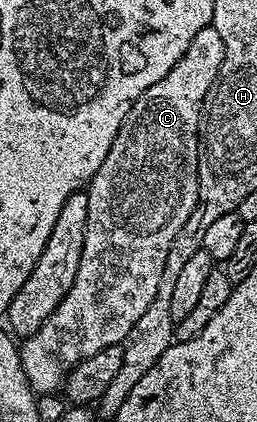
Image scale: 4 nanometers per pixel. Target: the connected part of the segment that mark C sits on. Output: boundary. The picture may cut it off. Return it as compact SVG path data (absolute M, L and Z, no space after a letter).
M212 26L199 30L199 34L195 34L195 39L191 41L191 46L187 46L187 54L183 54L183 58L179 58L179 62L175 62L175 66L171 66L171 70L167 70L167 74L163 78L159 78L159 82L155 82L155 86L146 90L135 102L135 106L131 106L127 118L123 118L123 122L119 126L119 134L115 134L115 142L111 142L111 150L107 150L107 158L103 158L103 166L99 166L99 170L87 185L89 193L87 198L87 230L83 230L83 254L79 258L79 270L75 270L75 282L71 282L71 290L67 290L63 302L59 302L59 306L55 306L51 318L47 318L47 322L43 322L43 326L39 326L39 330L35 334L24 337L19 344L25 381L28 382L34 393L56 393L62 387L69 371L75 366L79 366L79 362L91 358L91 354L99 354L99 350L107 350L107 346L124 344L127 334L131 334L131 326L135 326L135 322L139 322L143 310L147 310L147 306L151 306L151 298L155 298L155 290L159 290L159 282L163 278L163 262L167 262L167 250L171 246L175 234L179 234L179 230L183 230L183 222L187 222L187 218L191 218L191 210L195 210L197 205L197 131L199 130L199 118L207 90L211 90L213 81L217 79L217 71L221 65L221 54L224 50L225 43L223 38L219 38L219 30L215 30Z

